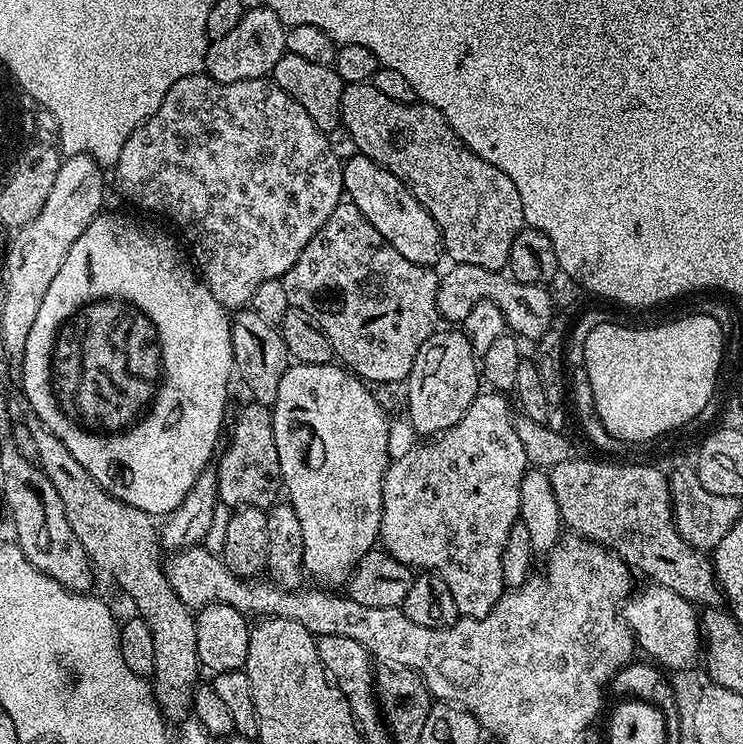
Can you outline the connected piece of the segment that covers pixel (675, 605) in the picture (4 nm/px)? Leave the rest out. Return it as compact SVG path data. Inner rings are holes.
M661 584L647 587L641 592L639 589L622 608L622 619L636 637L639 651L645 652L649 661L664 670L688 668L695 660L697 663L702 652L702 629L697 605L682 598L682 594L674 594L674 590L666 590L666 586Z

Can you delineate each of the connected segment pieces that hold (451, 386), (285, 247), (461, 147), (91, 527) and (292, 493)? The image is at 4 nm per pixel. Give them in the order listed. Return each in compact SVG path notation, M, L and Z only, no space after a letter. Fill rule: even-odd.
M437 330L433 332L426 342L418 350L414 362L410 366L410 374L406 381L408 387L408 420L412 423L414 431L420 438L432 438L437 434L445 432L447 428L452 428L470 410L474 398L482 391L482 368L478 363L478 354L470 346L468 337L460 330L448 330L443 332Z
M207 74L178 78L178 82L170 86L166 98L162 98L162 106L158 106L158 110L154 110L150 119L134 129L126 146L122 146L122 154L114 165L116 188L134 207L145 208L148 212L157 212L158 215L173 220L177 230L184 235L183 243L192 247L191 259L210 294L218 298L222 307L239 310L251 305L254 290L258 290L262 282L278 280L285 276L290 266L298 262L298 254L302 254L306 242L310 242L310 238L314 238L314 234L322 230L326 218L330 218L330 214L334 214L334 210L342 202L345 195L342 160L341 157L336 157L336 152L328 140L331 139L322 130L318 130L314 122L310 122L310 114L306 114L306 110L302 110L302 106L298 106L298 102L294 102L294 98L290 98L290 94L286 94L286 90L279 88L270 78L229 84L218 82Z
M371 82L366 84L345 84L342 90L342 110L340 111L343 131L348 131L357 153L390 170L414 198L434 218L440 231L440 242L446 256L452 264L466 266L482 266L482 270L499 272L507 269L510 250L514 246L514 238L525 228L522 198L518 198L518 189L514 182L498 166L490 166L474 150L470 150L454 134L454 130L446 122L446 118L434 106L423 102L403 104L386 98Z
M28 414L23 417L22 422L31 431L31 437L35 439L38 446L38 454L35 463L54 482L54 490L58 490L58 498L62 498L62 510L66 510L66 522L70 522L70 530L74 530L74 535L78 537L78 542L82 542L82 550L92 559L93 565L100 568L108 576L116 579L116 584L136 603L139 619L150 626L150 634L154 638L154 670L150 677L152 693L156 698L156 703L160 705L160 710L164 714L164 719L169 722L184 722L189 719L193 711L193 700L198 685L201 683L200 659L198 658L198 642L196 641L196 618L195 615L178 598L178 594L170 586L165 569L162 567L162 556L160 560L161 545L158 543L158 524L148 513L114 498L86 470L82 470L78 458L62 446L54 434L41 422L38 417Z
M293 363L282 374L282 383L278 386L278 398L270 406L272 413L272 429L274 430L274 446L278 446L278 462L280 463L280 479L287 503L294 506L294 514L298 514L298 522L302 522L302 546L304 547L304 571L312 576L317 585L336 586L347 585L352 572L358 566L362 557L377 547L380 538L380 523L382 522L382 482L390 463L388 456L388 416L382 405L376 401L365 381L348 371L339 363L331 364L298 364Z

